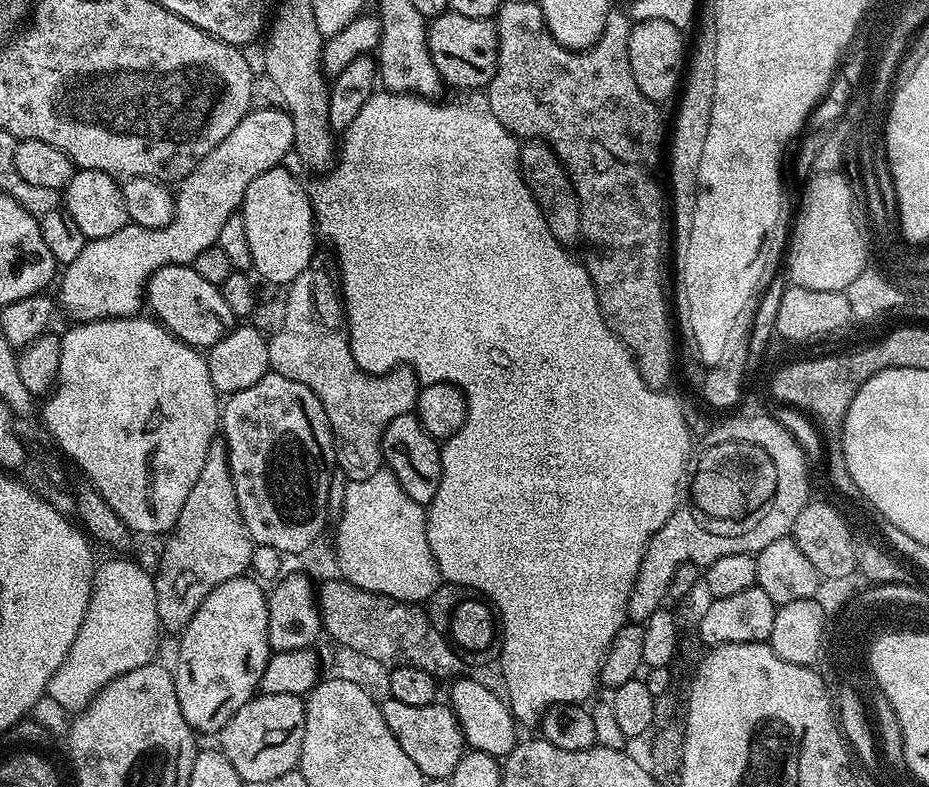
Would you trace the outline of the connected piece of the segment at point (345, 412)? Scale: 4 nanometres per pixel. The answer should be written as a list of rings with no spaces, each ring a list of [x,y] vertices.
[[[315,270],[298,274],[287,289],[288,301],[284,304],[284,321],[276,333],[271,333],[268,349],[270,350],[270,369],[282,374],[282,378],[290,378],[294,382],[302,382],[302,386],[310,389],[322,402],[322,410],[326,410],[328,424],[332,428],[332,443],[336,446],[336,464],[345,472],[348,481],[370,478],[382,468],[382,434],[398,414],[406,414],[416,407],[416,399],[422,387],[415,372],[407,366],[393,368],[383,376],[372,376],[356,365],[350,354],[348,337],[343,331],[332,331],[341,327],[342,300],[338,295],[337,285],[328,276],[319,276]]]

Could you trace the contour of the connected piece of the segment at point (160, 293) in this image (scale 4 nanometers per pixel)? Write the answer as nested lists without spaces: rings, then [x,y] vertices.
[[[167,264],[158,269],[148,280],[146,304],[159,323],[197,350],[212,348],[234,326],[232,311],[219,287],[206,282],[202,274],[186,264]]]

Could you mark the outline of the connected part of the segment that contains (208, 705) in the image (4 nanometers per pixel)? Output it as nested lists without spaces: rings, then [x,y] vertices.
[[[243,575],[222,582],[198,606],[194,618],[178,636],[180,649],[174,667],[178,706],[182,706],[182,718],[197,734],[219,734],[244,703],[257,695],[262,670],[266,670],[270,655],[268,597],[255,579],[248,579]]]

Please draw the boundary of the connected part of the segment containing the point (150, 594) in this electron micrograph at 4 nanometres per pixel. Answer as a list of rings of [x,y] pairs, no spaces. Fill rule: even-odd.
[[[128,558],[112,559],[116,560],[96,564],[96,573],[92,575],[92,597],[86,618],[78,630],[78,638],[74,638],[74,646],[70,646],[68,657],[62,662],[62,666],[58,666],[54,678],[50,678],[48,683],[47,696],[64,706],[69,714],[78,713],[85,708],[111,680],[130,670],[138,670],[138,666],[153,663],[156,639],[162,636],[153,573],[149,569],[147,572],[142,565],[135,564],[132,560],[124,560]]]

